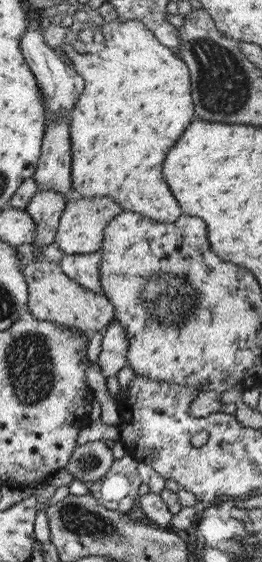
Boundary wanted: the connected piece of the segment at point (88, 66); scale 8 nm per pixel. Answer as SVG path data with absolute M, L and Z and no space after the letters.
M138 20L104 22L99 30L104 42L96 54L75 52L69 39L59 47L84 83L69 117L71 189L78 197L110 197L122 212L132 211L158 223L172 223L182 215L182 209L162 179L162 162L194 115L190 71Z

